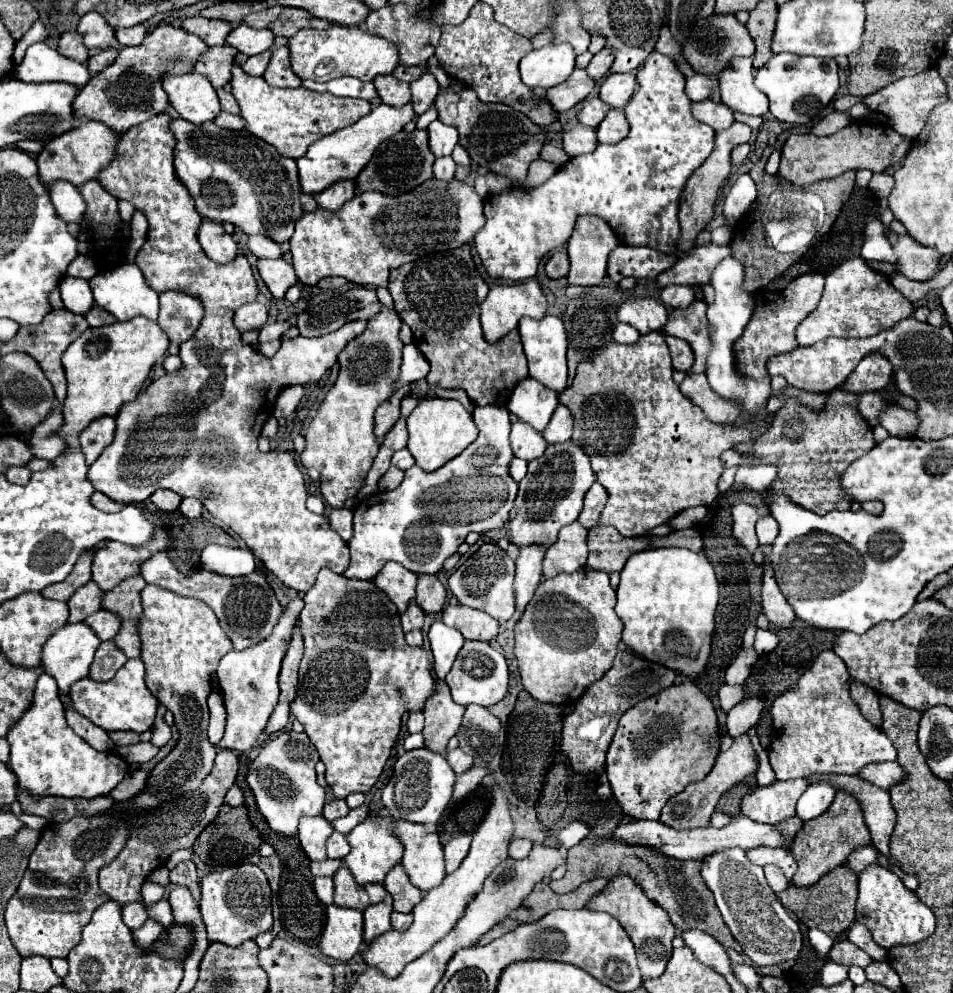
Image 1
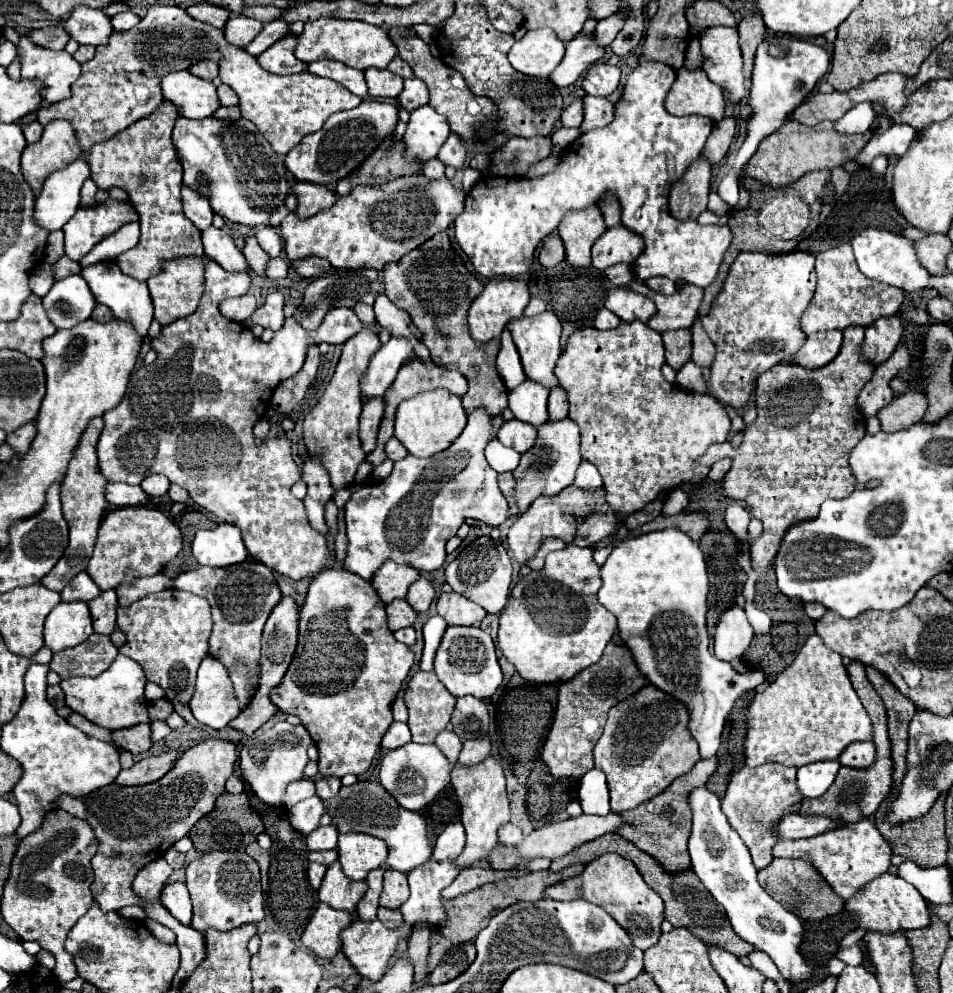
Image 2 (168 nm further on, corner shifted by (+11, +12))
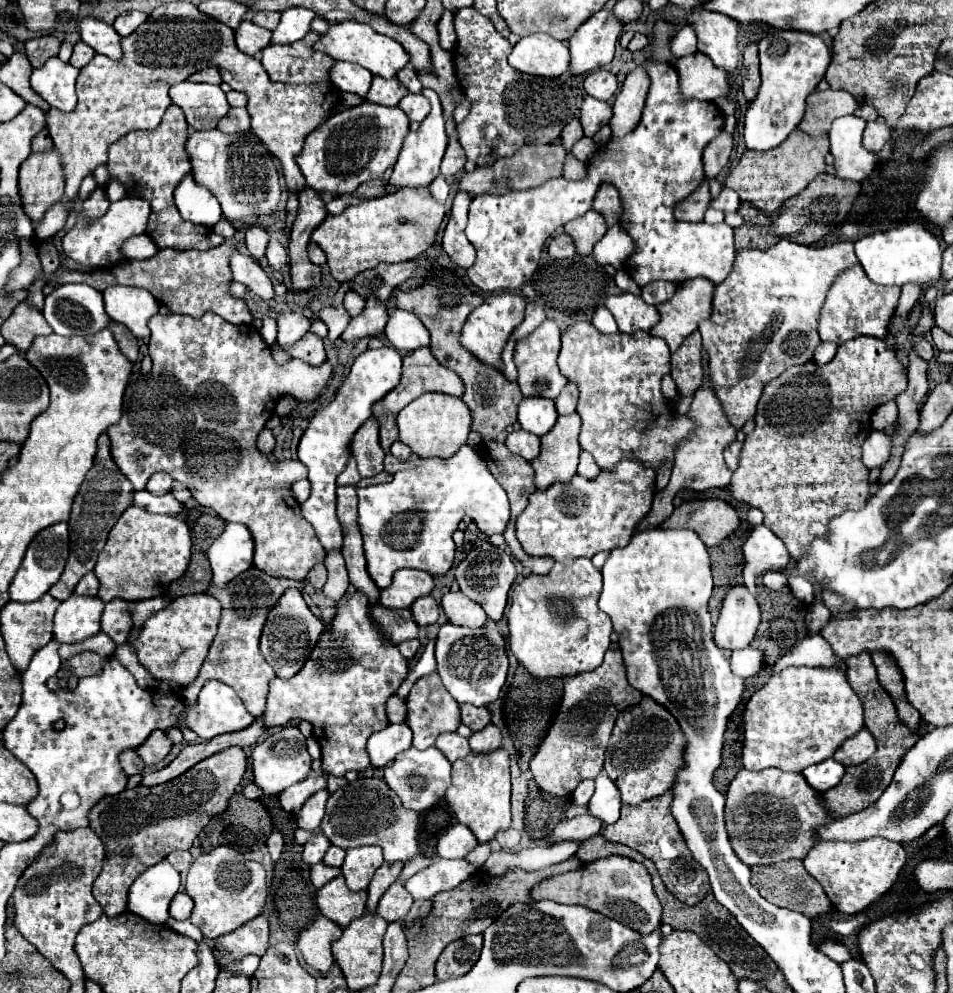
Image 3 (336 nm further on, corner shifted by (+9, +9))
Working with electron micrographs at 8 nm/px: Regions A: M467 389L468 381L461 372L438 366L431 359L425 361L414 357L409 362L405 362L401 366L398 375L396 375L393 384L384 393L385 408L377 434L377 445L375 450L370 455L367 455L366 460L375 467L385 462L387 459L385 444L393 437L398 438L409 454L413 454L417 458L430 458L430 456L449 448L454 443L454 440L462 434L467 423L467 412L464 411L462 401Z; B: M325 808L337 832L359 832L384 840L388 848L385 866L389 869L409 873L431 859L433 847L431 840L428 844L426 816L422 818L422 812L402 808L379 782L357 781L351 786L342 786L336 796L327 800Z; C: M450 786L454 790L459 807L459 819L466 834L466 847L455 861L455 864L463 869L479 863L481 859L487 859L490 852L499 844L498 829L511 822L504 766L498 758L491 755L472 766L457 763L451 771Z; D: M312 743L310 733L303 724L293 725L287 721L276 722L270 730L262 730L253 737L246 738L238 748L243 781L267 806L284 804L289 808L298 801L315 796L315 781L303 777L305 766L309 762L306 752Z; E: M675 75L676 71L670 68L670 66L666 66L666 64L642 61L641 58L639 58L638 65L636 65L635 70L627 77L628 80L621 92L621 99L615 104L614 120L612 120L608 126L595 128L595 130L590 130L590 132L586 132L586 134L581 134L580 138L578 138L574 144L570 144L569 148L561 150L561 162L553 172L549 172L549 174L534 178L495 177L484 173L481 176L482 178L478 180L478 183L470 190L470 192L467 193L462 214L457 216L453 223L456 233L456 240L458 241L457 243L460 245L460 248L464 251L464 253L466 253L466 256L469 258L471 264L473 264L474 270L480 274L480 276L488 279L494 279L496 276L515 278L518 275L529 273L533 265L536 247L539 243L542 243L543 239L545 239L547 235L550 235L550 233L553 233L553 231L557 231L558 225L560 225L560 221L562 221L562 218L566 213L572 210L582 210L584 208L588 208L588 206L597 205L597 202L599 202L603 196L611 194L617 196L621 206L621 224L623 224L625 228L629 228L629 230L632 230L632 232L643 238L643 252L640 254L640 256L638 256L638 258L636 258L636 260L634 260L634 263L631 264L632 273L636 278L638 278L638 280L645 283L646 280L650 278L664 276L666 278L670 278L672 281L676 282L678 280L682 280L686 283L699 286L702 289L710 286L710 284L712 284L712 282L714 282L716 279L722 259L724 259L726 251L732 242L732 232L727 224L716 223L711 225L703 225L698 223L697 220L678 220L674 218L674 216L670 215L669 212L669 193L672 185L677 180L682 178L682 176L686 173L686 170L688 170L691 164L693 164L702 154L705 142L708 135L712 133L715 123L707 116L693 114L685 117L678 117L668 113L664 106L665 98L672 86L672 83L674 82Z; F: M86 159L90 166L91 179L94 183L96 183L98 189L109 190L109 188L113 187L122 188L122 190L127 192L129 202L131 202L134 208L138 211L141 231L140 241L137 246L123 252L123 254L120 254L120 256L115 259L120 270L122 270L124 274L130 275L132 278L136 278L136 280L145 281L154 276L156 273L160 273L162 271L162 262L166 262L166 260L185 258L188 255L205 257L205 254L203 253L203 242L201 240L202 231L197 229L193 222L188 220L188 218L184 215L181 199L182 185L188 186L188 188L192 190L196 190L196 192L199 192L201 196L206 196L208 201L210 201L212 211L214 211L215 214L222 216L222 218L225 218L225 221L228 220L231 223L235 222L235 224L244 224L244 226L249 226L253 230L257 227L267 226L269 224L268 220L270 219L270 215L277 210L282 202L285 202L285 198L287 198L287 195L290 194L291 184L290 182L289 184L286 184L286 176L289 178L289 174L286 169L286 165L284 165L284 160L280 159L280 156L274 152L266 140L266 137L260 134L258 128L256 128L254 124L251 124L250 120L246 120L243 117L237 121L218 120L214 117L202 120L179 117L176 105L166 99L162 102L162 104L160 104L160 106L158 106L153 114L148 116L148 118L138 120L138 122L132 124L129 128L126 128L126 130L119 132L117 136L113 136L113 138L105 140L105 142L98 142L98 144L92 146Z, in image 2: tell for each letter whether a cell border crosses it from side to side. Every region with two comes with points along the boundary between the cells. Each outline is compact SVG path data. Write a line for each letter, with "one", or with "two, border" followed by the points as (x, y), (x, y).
A: two, border (461, 398), (444, 387), (435, 387), (404, 399), (394, 412), (394, 436)
B: one
C: one
D: two, border (302, 778), (292, 781), (285, 788), (282, 796), (284, 803)
E: one
F: two, border (179, 117), (174, 122), (171, 139), (177, 153), (177, 158), (181, 163), (183, 184)

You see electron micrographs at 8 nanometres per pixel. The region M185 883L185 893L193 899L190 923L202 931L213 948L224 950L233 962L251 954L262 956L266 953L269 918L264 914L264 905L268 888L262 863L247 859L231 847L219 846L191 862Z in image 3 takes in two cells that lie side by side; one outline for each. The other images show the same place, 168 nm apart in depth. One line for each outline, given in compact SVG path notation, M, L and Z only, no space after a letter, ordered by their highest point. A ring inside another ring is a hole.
M216 847L191 862L185 883L185 893L193 899L190 923L202 931L209 943L213 943L219 935L231 933L258 915L263 915L266 910L264 905L268 888L265 868L262 863L247 859L231 847Z
M258 915L235 931L219 935L212 943L213 948L224 950L230 961L238 962L248 955L262 956L268 950L269 918Z

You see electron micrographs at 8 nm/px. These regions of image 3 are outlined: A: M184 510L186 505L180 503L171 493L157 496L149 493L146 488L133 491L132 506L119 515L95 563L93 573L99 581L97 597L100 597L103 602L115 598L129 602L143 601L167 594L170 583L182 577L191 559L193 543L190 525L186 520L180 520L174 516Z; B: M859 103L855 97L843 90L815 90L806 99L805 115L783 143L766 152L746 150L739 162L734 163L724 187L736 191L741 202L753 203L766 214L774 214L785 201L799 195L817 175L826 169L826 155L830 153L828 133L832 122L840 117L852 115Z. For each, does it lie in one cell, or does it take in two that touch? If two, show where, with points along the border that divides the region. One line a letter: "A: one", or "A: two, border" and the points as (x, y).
A: two, border (132, 506), (142, 506), (149, 512), (168, 513), (173, 516)
B: two, border (798, 128), (810, 135), (817, 135), (823, 132), (827, 134)

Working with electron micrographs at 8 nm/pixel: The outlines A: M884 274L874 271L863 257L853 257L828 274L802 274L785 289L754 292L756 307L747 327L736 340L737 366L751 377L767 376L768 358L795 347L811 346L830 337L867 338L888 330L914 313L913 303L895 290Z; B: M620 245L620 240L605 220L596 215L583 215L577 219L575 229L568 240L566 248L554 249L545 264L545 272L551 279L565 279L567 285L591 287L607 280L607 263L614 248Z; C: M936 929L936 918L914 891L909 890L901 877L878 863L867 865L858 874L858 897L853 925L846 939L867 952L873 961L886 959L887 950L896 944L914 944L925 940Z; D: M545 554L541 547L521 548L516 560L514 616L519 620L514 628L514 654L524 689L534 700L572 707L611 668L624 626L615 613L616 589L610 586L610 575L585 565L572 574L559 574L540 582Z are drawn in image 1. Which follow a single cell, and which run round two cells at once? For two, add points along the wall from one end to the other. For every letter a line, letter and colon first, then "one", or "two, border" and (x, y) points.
A: two, border (825, 276), (823, 278), (820, 300), (795, 328), (795, 339), (798, 346)
B: two, border (566, 247), (569, 266), (565, 278)
C: two, border (855, 920), (860, 921), (868, 929), (872, 939), (886, 950)
D: two, border (540, 582), (530, 600), (519, 618)

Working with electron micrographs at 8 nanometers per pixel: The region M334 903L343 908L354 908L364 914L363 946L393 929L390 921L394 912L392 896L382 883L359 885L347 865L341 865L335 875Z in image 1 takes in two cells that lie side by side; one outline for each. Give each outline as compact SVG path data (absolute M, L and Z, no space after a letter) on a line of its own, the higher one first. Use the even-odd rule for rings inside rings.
M341 865L335 875L334 903L343 908L354 908L364 912L368 906L382 902L388 892L382 883L359 885L347 865Z
M389 893L385 896L385 899L382 900L382 902L368 906L368 908L365 909L363 912L363 946L370 945L378 936L385 935L385 933L393 929L390 921L393 912L393 899Z

